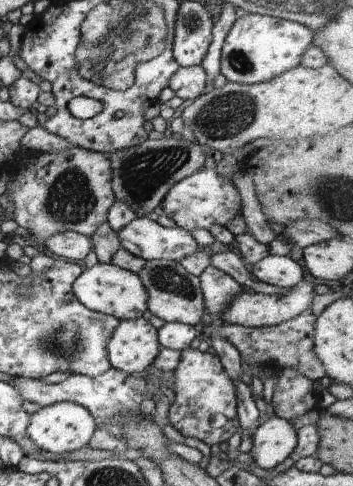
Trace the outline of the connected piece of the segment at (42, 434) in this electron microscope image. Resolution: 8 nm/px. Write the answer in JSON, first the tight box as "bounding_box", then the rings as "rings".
{"bounding_box":[25,401,95,455],"rings":[[[65,401],[41,407],[32,414],[25,434],[31,437],[32,442],[43,452],[61,455],[87,446],[95,429],[95,419],[84,406]]]}

